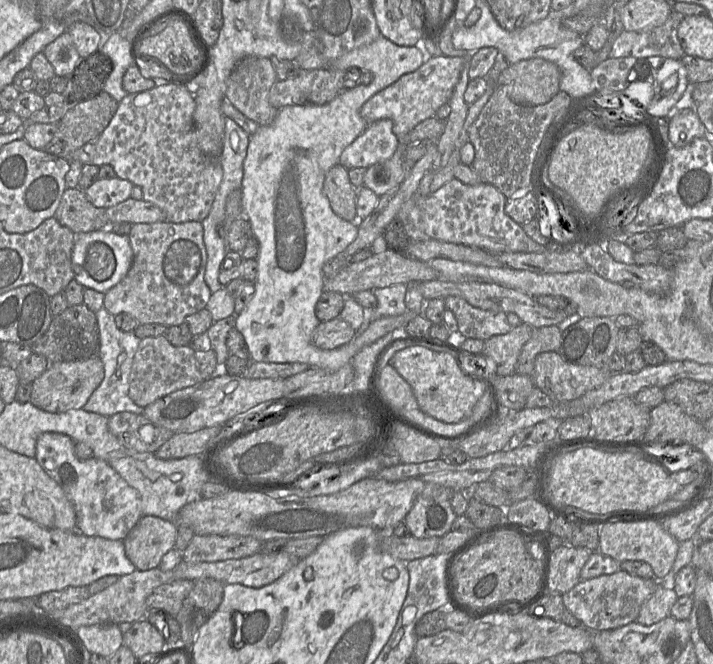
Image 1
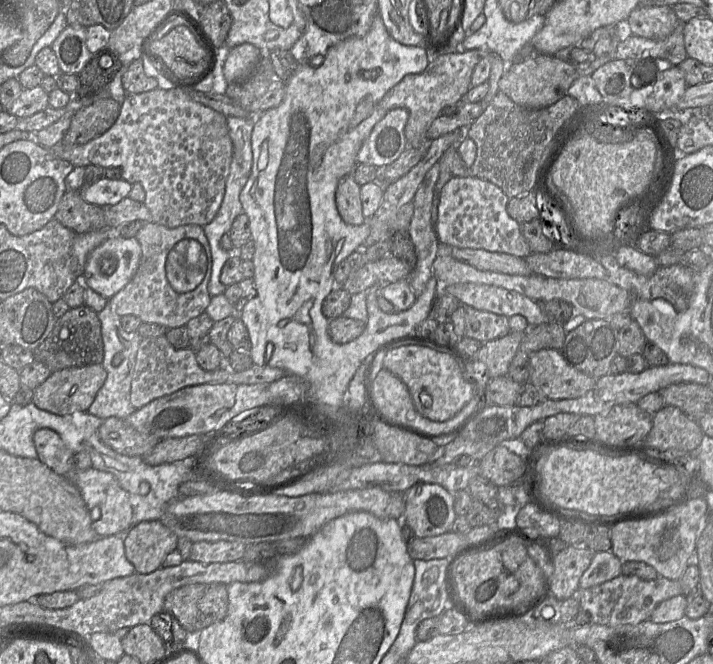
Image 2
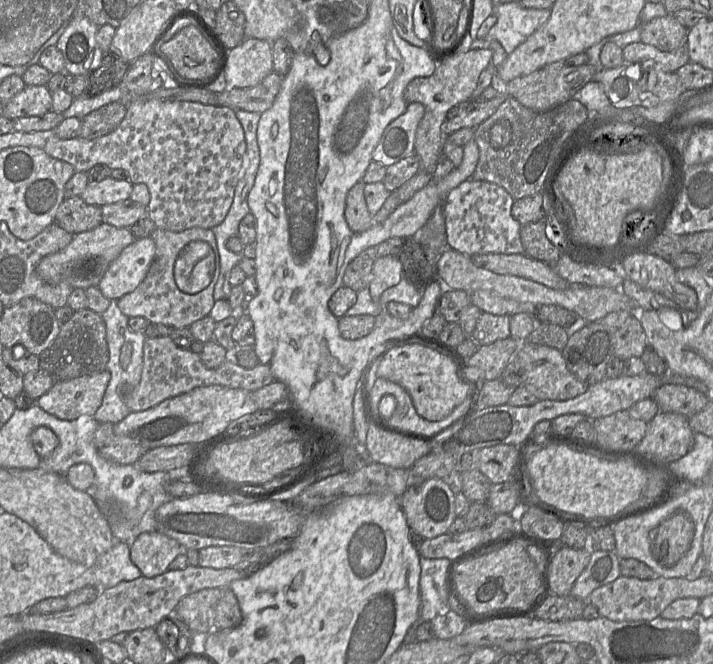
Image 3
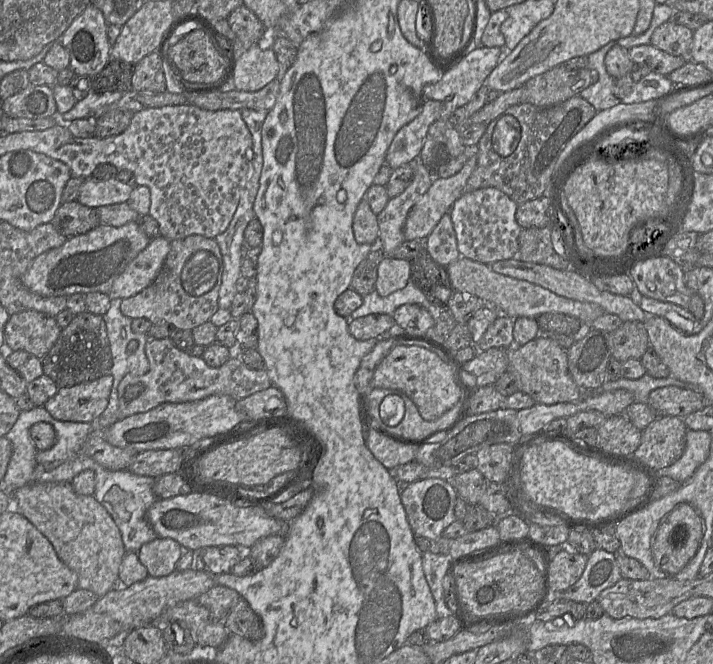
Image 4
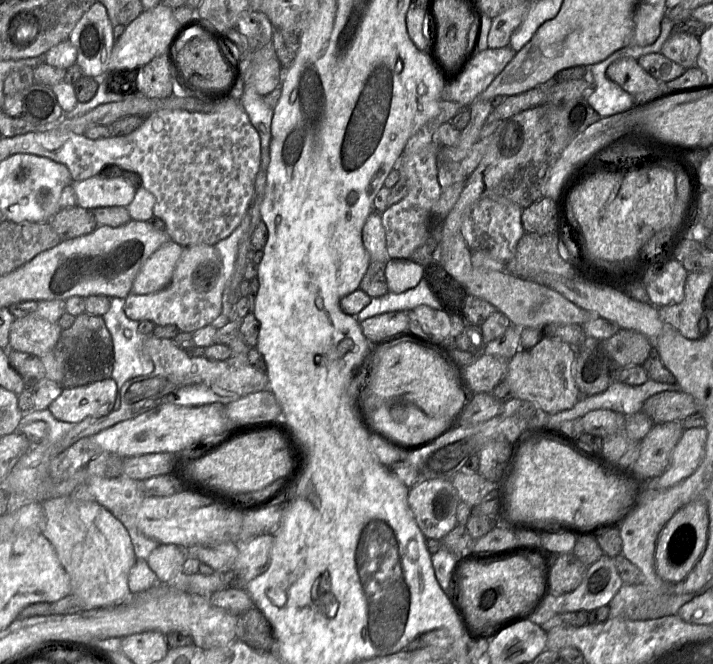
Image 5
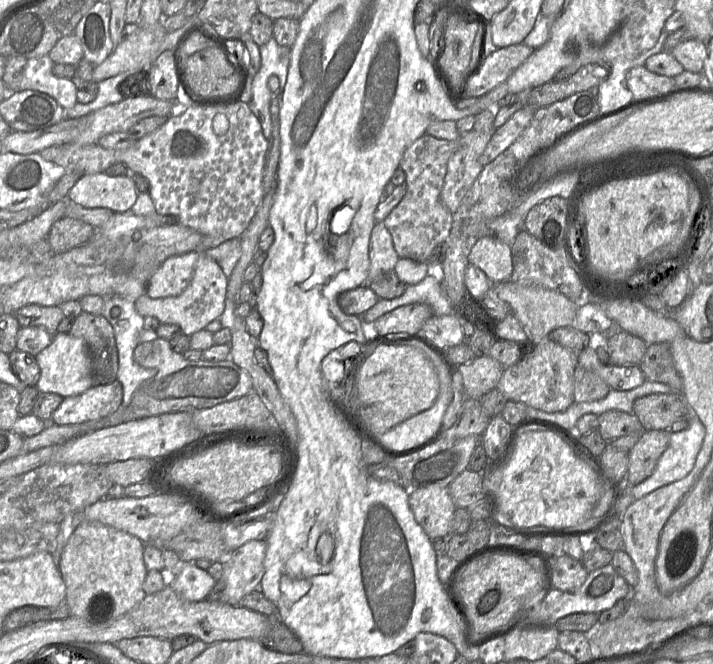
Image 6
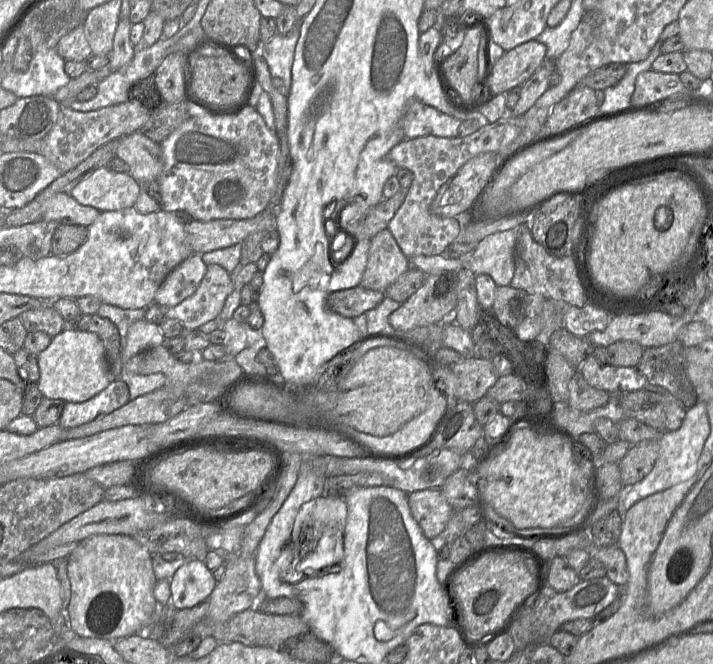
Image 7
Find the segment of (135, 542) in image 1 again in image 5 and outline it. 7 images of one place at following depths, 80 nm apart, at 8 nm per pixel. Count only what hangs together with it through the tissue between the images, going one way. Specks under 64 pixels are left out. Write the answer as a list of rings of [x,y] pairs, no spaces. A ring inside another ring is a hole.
[[[160,544],[146,559],[160,582],[168,582],[176,576],[186,560],[185,551],[176,544]]]

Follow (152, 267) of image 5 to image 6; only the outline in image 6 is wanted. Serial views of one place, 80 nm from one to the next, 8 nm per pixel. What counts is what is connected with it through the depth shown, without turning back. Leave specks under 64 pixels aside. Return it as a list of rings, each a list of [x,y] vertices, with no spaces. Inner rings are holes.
[[[190,251],[167,258],[151,276],[146,295],[151,298],[179,295],[191,280],[198,257],[198,252]]]

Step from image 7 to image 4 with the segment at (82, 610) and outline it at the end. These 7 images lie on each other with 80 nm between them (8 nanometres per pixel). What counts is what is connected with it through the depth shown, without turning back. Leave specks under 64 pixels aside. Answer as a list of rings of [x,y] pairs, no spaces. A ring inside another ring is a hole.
[[[31,482],[11,495],[17,501],[17,512],[26,517],[51,542],[59,558],[77,574],[77,588],[90,590],[102,597],[121,587],[119,571],[127,550],[113,518],[93,495],[78,494],[70,483],[48,482]]]

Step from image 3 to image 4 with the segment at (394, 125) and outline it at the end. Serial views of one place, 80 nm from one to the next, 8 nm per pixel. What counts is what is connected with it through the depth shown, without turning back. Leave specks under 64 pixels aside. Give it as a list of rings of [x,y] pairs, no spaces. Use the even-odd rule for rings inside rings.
[[[425,100],[419,115],[403,126],[393,138],[385,164],[393,170],[413,164],[420,155],[430,125],[440,117],[441,109],[441,102]]]

